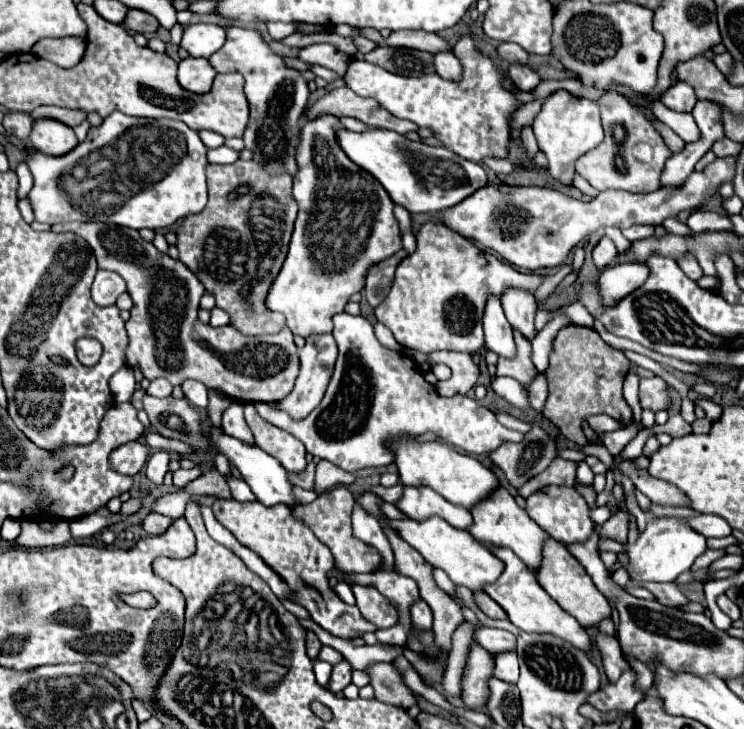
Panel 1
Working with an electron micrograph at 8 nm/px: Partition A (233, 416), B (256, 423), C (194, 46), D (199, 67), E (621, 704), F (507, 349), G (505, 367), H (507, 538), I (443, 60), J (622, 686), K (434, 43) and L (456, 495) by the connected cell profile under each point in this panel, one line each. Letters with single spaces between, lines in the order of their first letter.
A
B
C
D
E J
F
G
H
I
K
L

